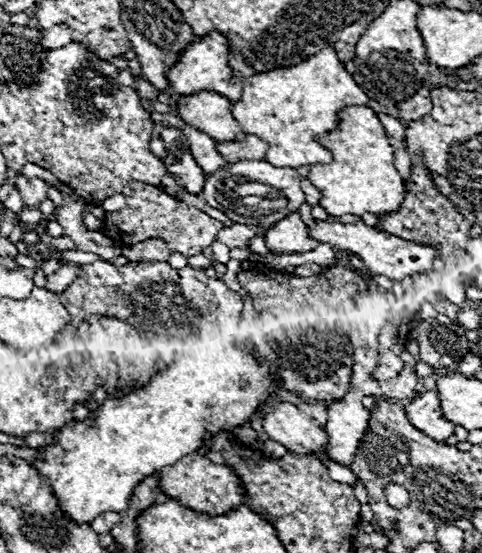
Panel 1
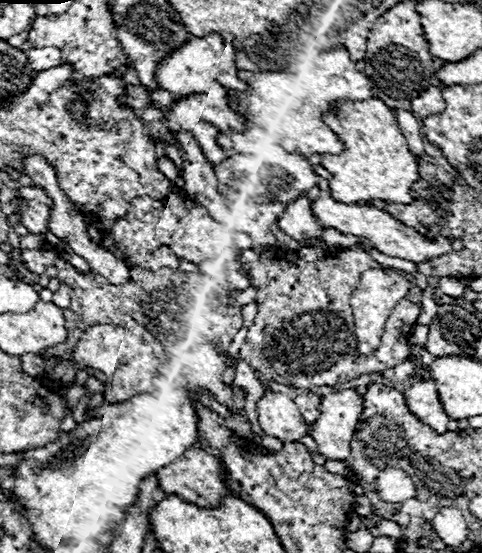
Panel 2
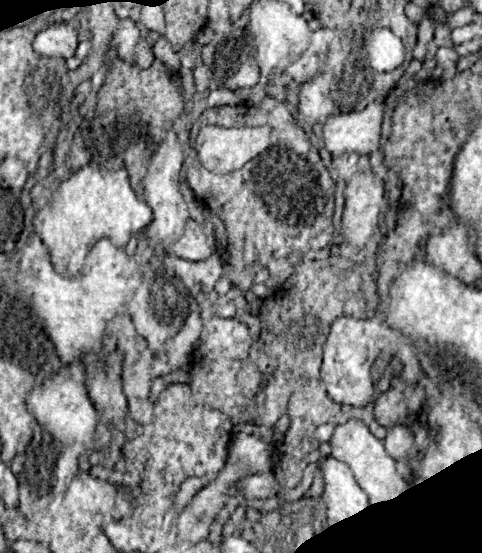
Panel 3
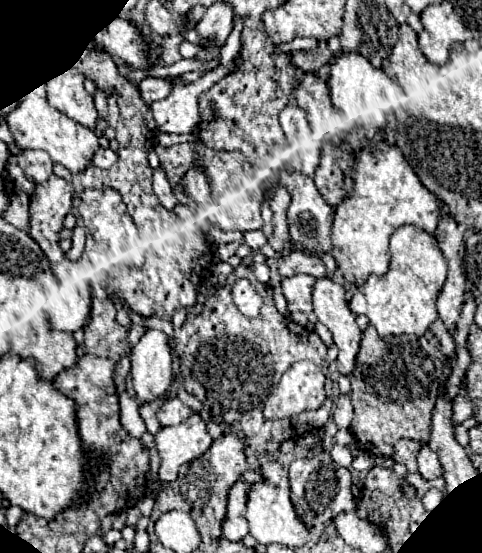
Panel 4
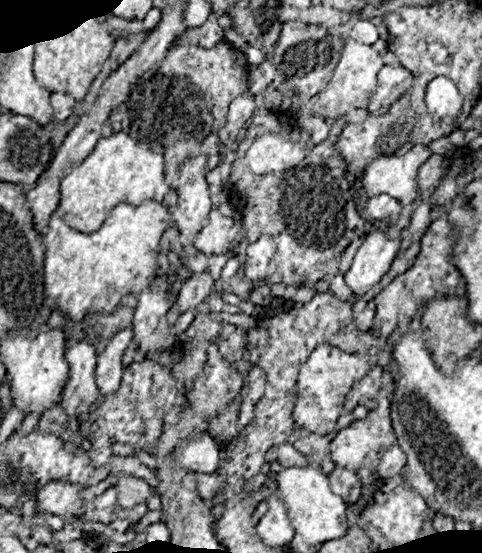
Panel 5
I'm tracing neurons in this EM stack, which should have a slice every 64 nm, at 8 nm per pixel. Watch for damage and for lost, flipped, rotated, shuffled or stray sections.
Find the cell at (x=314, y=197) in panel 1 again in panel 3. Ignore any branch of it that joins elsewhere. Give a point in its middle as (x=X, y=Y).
(x=171, y=210)

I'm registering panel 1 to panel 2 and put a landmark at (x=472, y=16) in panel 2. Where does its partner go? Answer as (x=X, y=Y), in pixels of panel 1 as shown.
(x=468, y=20)

